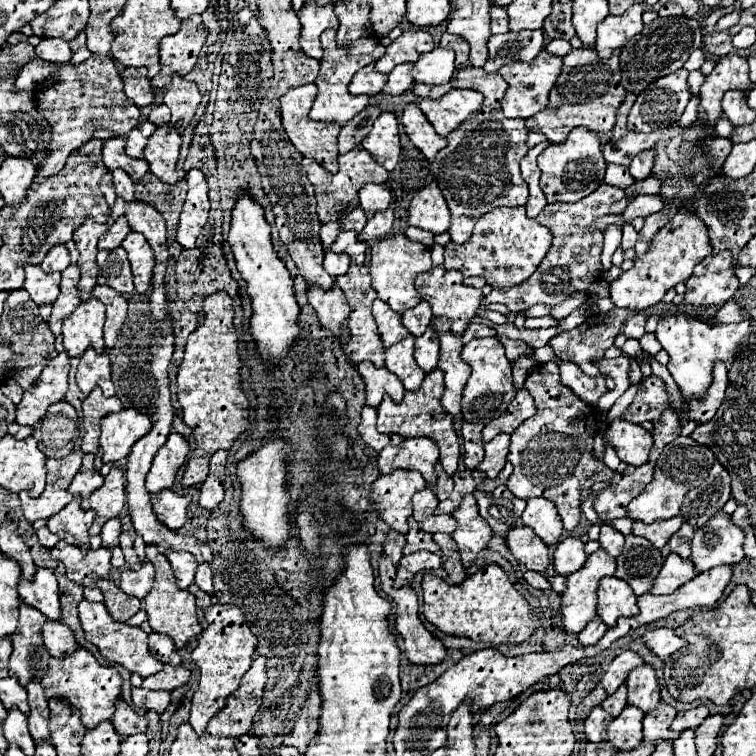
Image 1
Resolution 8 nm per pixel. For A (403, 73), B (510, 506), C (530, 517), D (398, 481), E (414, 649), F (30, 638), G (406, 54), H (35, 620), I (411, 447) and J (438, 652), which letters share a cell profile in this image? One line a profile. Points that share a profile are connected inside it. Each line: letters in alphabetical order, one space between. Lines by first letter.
A
B
C
D
E J
F H
G
I

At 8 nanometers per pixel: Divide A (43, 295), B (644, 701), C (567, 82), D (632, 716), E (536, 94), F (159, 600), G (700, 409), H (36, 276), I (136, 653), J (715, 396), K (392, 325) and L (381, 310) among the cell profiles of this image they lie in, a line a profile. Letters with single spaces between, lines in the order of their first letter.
A H
B
C
D
E
F
G J
I
K L

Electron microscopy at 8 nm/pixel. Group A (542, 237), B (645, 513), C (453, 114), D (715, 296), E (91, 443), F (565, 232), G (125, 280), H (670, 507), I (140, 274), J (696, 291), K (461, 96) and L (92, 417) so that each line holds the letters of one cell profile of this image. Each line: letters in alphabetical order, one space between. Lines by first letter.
A
B H
C K
D J
E L
F
G
I

